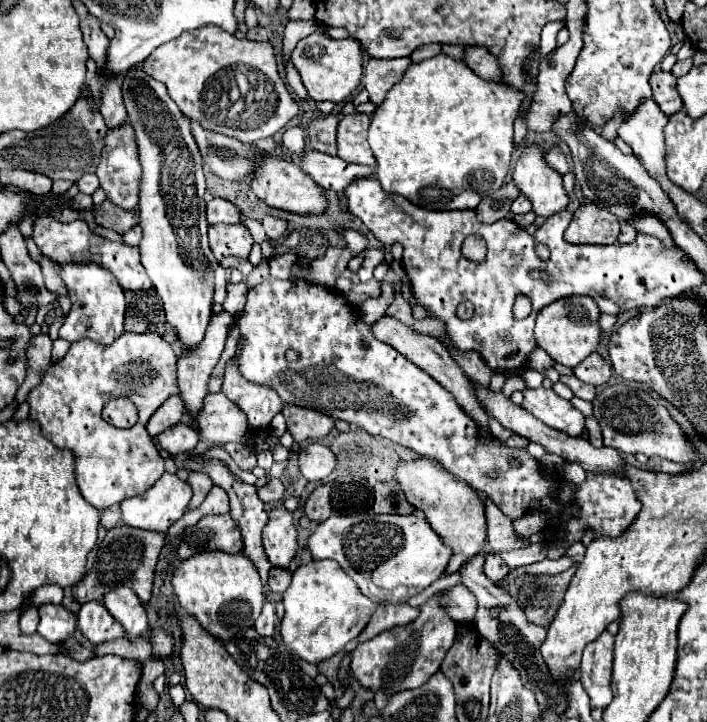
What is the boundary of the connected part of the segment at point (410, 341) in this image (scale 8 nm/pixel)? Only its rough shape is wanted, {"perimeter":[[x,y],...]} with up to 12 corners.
{"perimeter":[[396,318],[372,324],[386,342],[442,384],[482,434],[486,410],[472,380],[440,340],[418,334]]}

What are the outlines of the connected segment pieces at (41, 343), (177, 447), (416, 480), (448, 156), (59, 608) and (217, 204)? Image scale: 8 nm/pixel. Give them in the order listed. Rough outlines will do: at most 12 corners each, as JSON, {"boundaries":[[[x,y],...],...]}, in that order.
{"boundaries":[[[32,336],[26,350],[26,380],[16,398],[24,402],[46,374],[52,340]],[[176,424],[158,436],[170,456],[194,450],[198,432]],[[428,458],[396,482],[442,542],[446,576],[482,550],[484,504]],[[446,54],[372,116],[376,178],[476,208],[510,170],[526,94]],[[40,604],[38,634],[54,644],[76,630],[62,604]],[[212,198],[208,224],[236,224],[240,210],[228,200]]]}

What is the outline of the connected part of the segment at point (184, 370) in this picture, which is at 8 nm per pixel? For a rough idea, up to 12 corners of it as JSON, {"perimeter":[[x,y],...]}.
{"perimeter":[[214,314],[194,356],[178,360],[178,388],[192,426],[234,318]]}

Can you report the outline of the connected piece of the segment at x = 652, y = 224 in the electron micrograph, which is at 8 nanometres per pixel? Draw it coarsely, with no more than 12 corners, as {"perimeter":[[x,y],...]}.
{"perimeter":[[638,216],[634,228],[650,232],[660,240],[670,240],[670,232],[654,216]]}

